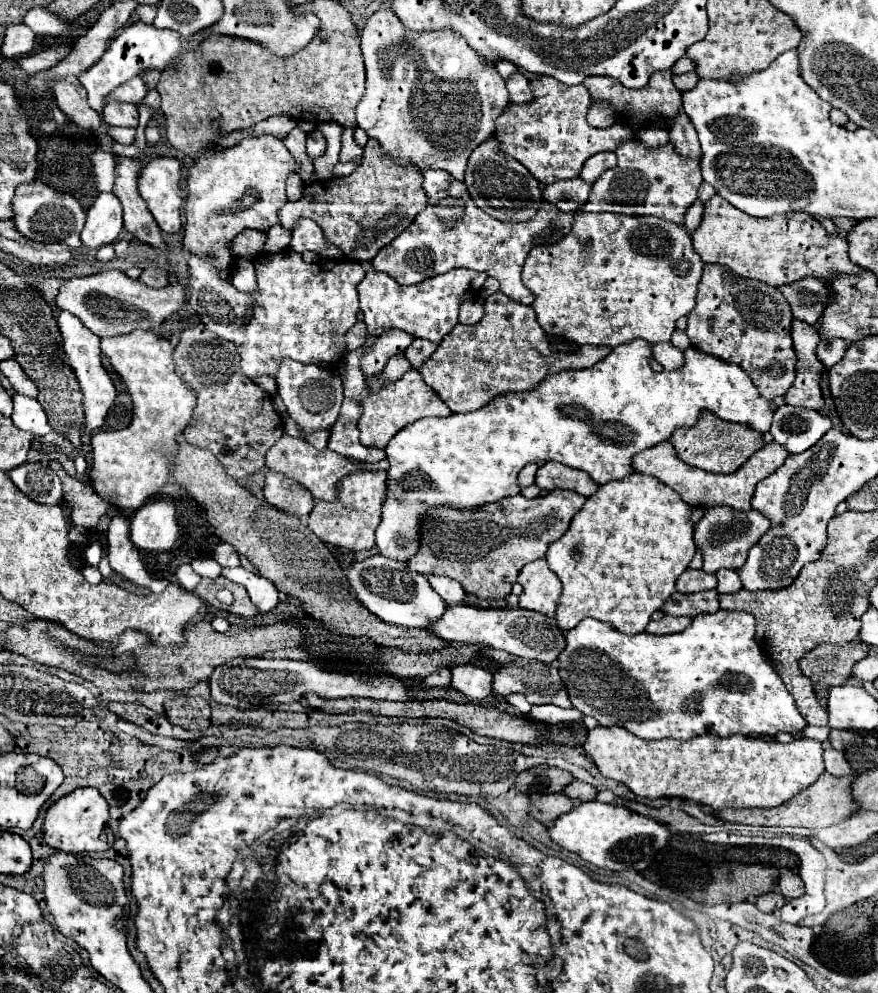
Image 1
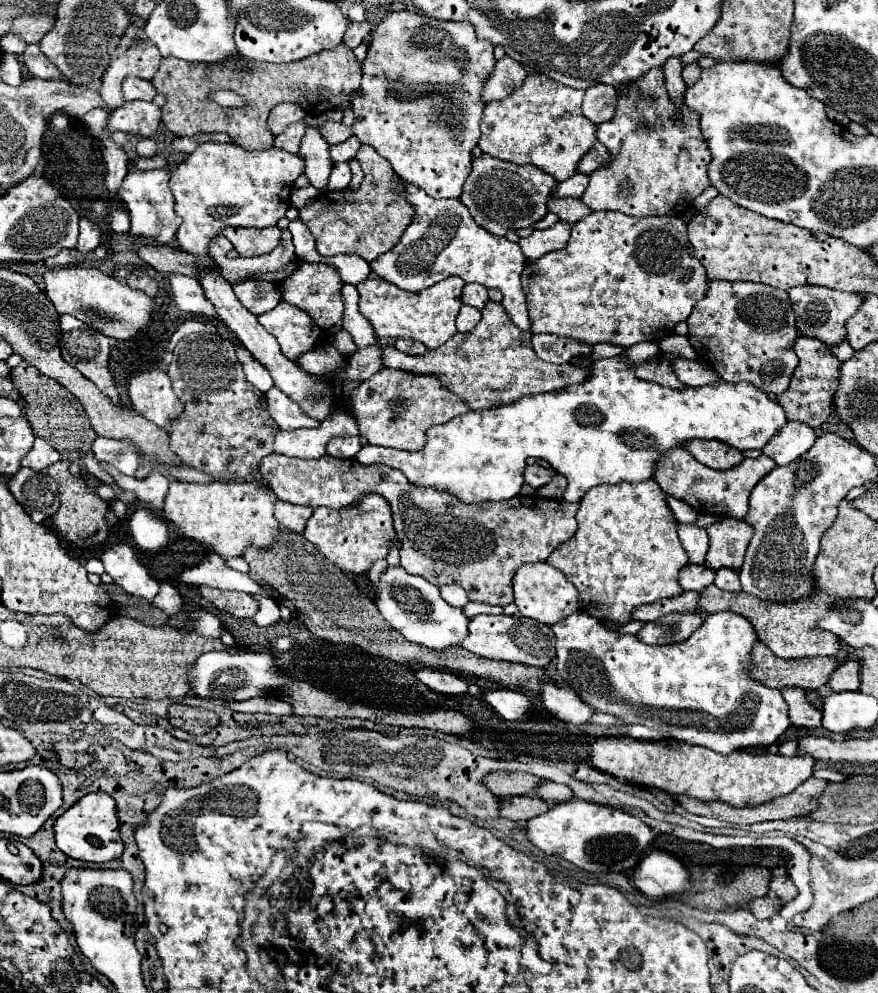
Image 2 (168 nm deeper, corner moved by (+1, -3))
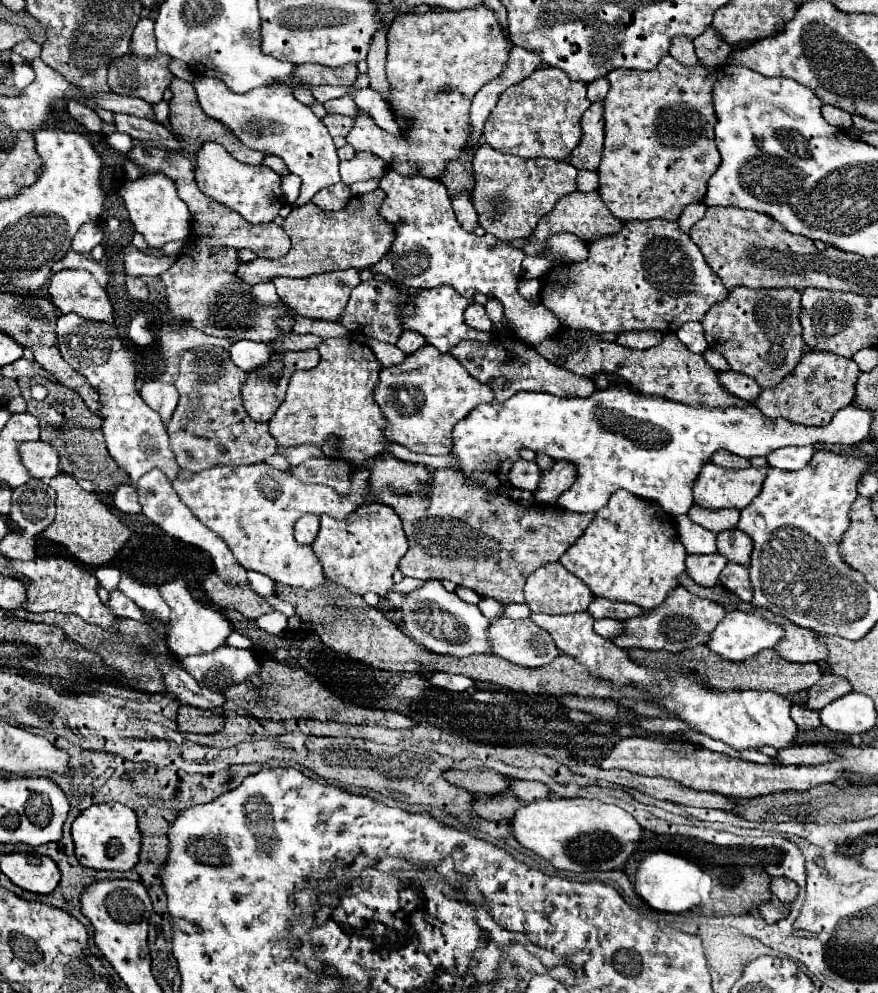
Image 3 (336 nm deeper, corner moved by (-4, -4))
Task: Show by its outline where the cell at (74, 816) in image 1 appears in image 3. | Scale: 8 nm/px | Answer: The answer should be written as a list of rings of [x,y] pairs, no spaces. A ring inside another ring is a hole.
[[[120,802],[92,804],[82,810],[80,816],[72,822],[74,852],[82,866],[94,870],[130,870],[138,862],[140,852],[140,832],[134,810]]]

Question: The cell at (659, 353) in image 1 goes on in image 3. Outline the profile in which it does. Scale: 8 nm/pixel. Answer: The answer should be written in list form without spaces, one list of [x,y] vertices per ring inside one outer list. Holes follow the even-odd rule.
[[[732,370],[718,372],[718,380],[720,380],[720,384],[724,386],[726,392],[730,392],[730,394],[746,400],[746,402],[754,402],[760,394],[758,384],[752,378],[746,378],[738,372],[732,372]]]

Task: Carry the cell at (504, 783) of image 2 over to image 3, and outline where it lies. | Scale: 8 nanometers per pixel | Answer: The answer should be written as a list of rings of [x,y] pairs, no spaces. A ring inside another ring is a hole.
[[[474,768],[474,770],[466,770],[466,772],[448,770],[448,772],[444,772],[444,778],[456,786],[470,790],[472,794],[486,794],[486,796],[506,792],[512,782],[504,774],[500,774],[496,770],[486,770],[486,768],[482,768],[482,770]]]

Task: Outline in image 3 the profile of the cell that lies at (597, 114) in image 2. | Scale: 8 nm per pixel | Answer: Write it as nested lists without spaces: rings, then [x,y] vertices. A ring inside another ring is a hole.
[[[600,78],[596,82],[590,82],[588,84],[588,100],[590,102],[600,102],[600,100],[606,98],[608,90],[610,90],[610,82],[606,78]]]

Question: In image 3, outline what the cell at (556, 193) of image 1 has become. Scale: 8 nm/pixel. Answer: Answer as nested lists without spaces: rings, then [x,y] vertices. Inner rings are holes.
[[[580,172],[576,178],[576,184],[578,184],[580,192],[598,190],[598,176],[596,176],[596,172]]]

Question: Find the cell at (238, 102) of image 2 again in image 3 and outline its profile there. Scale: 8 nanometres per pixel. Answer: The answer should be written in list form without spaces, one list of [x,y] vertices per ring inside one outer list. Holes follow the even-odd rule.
[[[198,76],[194,80],[194,88],[202,110],[210,118],[224,122],[238,136],[238,140],[250,146],[252,150],[262,150],[266,154],[280,156],[286,162],[288,170],[302,178],[300,196],[292,204],[292,208],[308,204],[318,190],[340,182],[340,174],[338,174],[340,160],[332,136],[328,134],[320,118],[316,118],[308,106],[300,104],[292,96],[290,86],[270,84],[270,86],[248,90],[244,94],[236,94],[218,78]]]

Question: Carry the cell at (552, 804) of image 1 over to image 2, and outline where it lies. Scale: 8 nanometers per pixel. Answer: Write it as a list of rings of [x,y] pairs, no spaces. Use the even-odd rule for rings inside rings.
[[[517,795],[517,797],[505,797],[499,801],[499,815],[511,821],[527,821],[535,815],[541,815],[549,809],[545,801],[539,797],[529,795]]]

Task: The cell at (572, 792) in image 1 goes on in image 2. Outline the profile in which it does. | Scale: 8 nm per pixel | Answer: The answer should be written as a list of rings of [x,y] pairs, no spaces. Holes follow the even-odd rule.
[[[541,783],[537,785],[535,789],[535,797],[547,801],[549,805],[557,805],[557,803],[563,803],[563,801],[569,801],[573,797],[573,791],[567,787],[567,785],[559,785],[559,783]]]

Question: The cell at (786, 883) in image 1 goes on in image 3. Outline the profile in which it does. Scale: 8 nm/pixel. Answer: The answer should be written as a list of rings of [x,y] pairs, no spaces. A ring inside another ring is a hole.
[[[772,878],[772,884],[770,884],[774,896],[778,900],[782,900],[784,904],[792,904],[796,900],[796,894],[798,894],[798,886],[796,882],[788,880],[788,878]]]

